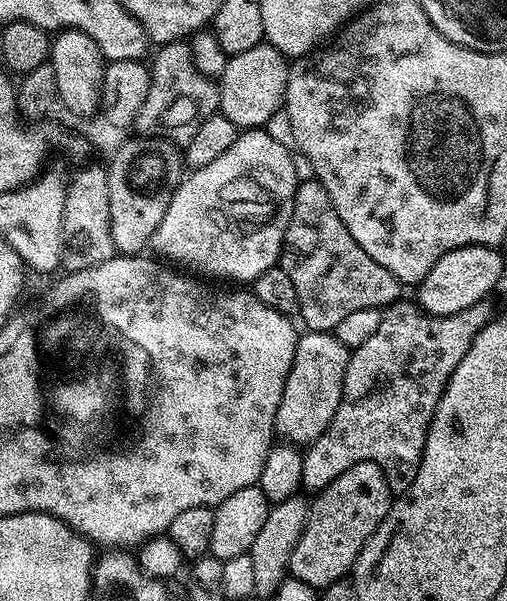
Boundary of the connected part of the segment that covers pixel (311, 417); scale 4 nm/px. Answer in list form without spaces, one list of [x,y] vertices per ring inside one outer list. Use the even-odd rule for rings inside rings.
[[[308,331],[296,340],[294,361],[286,377],[286,389],[282,389],[282,401],[276,414],[275,434],[292,445],[312,443],[334,421],[338,405],[342,402],[342,385],[346,377],[346,365],[350,349],[326,331]]]

